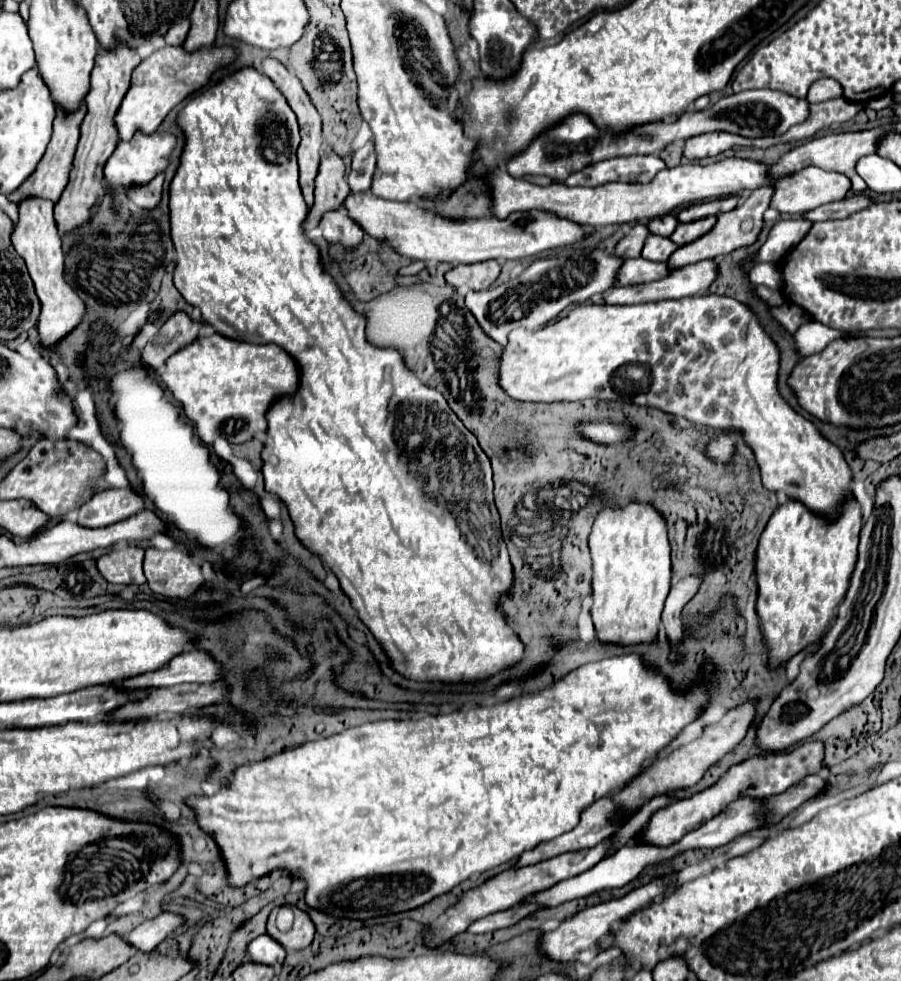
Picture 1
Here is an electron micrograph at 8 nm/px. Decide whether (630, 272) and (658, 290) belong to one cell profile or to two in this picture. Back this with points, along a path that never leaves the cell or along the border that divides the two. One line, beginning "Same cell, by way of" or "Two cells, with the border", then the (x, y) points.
Two cells, with the border (615, 285), (636, 285), (641, 283), (650, 283), (651, 281), (658, 281), (663, 277), (668, 277), (672, 273), (672, 270)

